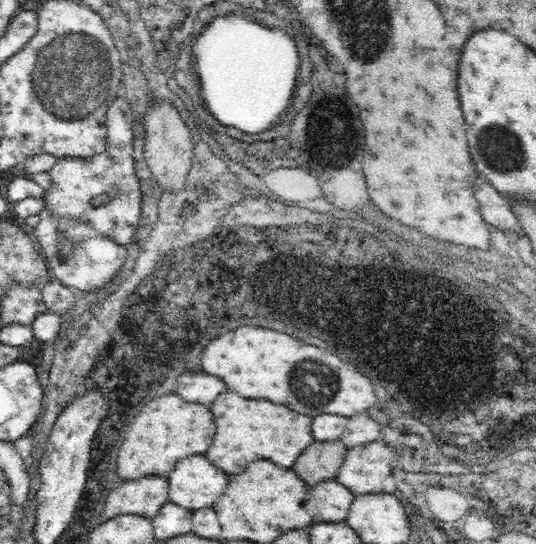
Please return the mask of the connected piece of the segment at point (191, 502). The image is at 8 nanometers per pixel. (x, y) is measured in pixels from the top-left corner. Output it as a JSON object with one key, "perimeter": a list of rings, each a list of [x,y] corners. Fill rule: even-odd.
{"perimeter":[[[204,454],[179,460],[166,479],[168,482],[168,502],[192,512],[200,511],[203,508],[213,509],[217,498],[223,496],[223,492],[227,488],[225,474],[221,470],[217,470]]]}

